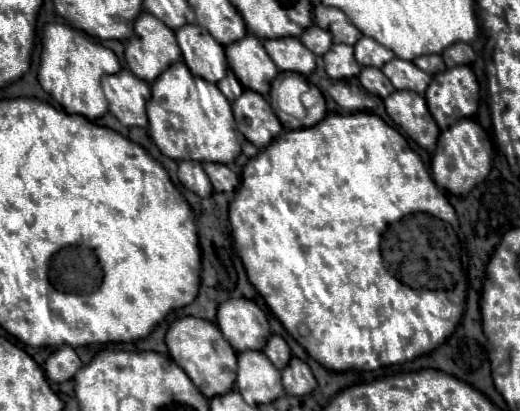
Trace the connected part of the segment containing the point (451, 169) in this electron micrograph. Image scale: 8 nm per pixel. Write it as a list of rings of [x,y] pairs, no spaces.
[[[462,119],[448,127],[438,137],[438,147],[432,157],[432,177],[438,187],[446,189],[452,195],[468,195],[491,170],[493,143],[486,131],[474,119]]]

